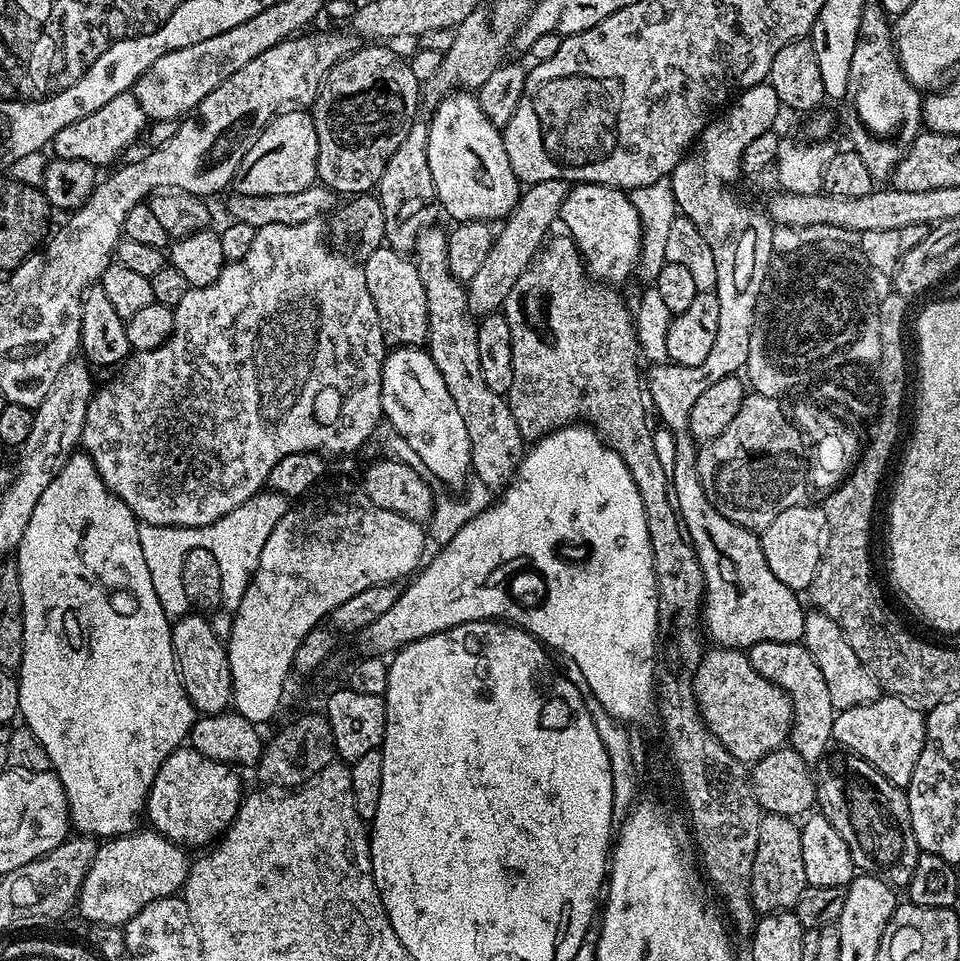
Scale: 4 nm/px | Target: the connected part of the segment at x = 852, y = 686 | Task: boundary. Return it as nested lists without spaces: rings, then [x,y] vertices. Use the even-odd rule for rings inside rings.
[[[819,610],[805,611],[802,629],[804,629],[803,647],[815,671],[820,671],[819,679],[829,691],[829,701],[836,710],[851,709],[848,700],[857,700],[860,706],[867,706],[881,698],[880,683],[873,678],[865,664],[858,662],[858,654],[850,650],[850,642],[842,628],[838,626],[834,615]]]

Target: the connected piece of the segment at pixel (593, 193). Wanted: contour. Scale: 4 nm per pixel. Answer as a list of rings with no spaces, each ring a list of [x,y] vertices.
[[[572,184],[560,207],[559,223],[565,224],[567,235],[572,237],[573,244],[580,250],[584,263],[592,276],[597,272],[612,272],[612,264],[616,264],[616,272],[624,271],[624,260],[637,263],[641,247],[641,222],[638,215],[632,215],[635,206],[630,204],[604,204],[604,184]]]

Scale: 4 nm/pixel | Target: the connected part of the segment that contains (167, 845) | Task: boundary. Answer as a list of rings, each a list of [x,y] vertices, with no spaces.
[[[137,830],[128,835],[113,836],[111,839],[105,839],[97,847],[94,862],[88,867],[86,888],[87,891],[100,892],[100,904],[104,907],[98,919],[101,925],[123,926],[150,902],[161,900],[164,896],[176,896],[183,889],[190,867],[190,857],[187,856],[189,853],[159,831],[149,831]]]

